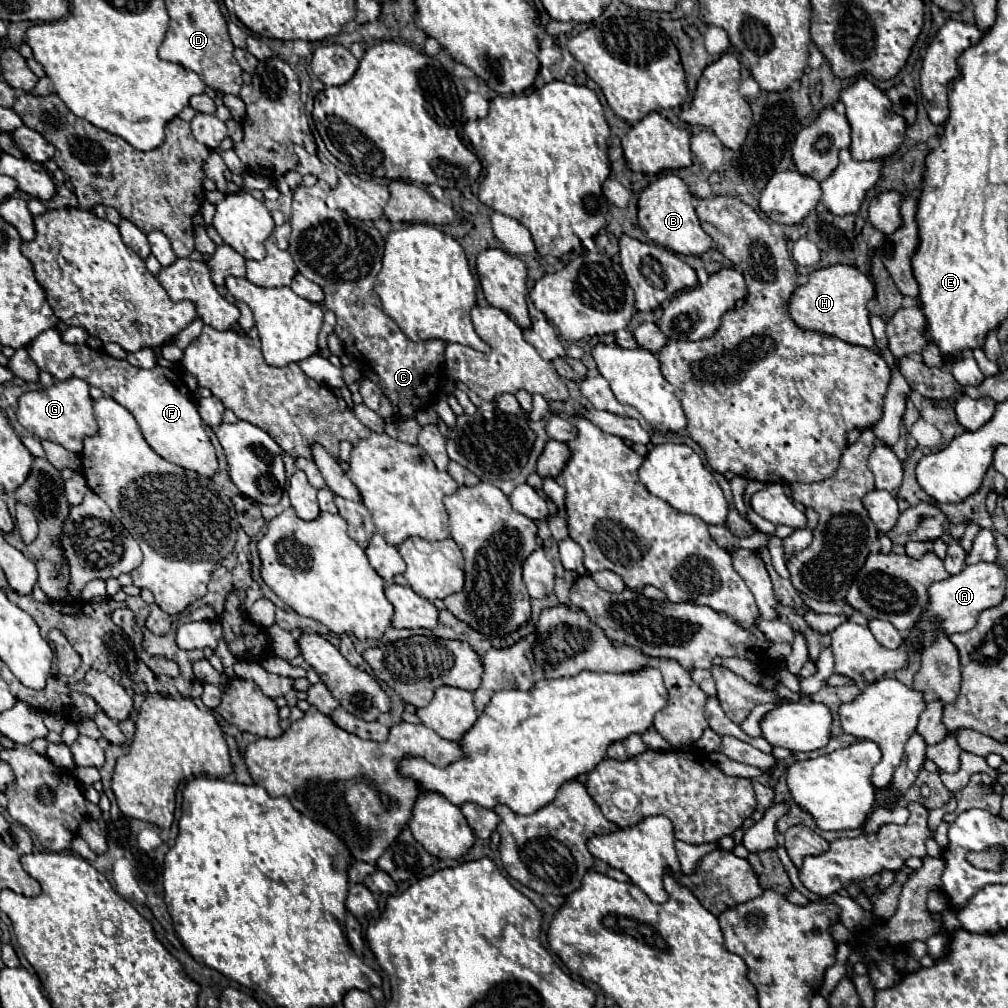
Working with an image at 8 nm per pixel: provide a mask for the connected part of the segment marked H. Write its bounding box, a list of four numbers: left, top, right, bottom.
[789,265,877,351]

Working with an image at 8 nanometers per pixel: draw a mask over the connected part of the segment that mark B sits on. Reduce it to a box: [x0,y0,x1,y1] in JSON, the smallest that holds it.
[639,172,713,255]

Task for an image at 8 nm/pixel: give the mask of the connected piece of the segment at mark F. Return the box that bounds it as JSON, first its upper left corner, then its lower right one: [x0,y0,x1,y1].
[29,329,219,477]

